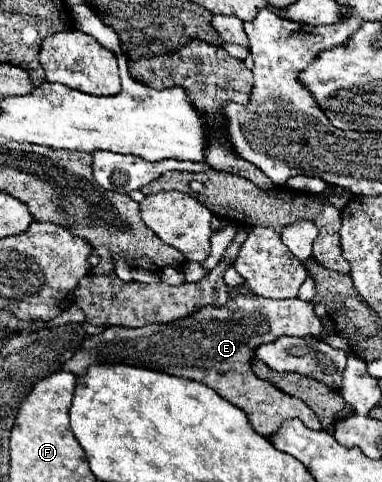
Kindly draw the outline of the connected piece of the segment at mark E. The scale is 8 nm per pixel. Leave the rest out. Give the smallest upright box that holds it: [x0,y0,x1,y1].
[62,293,320,435]

